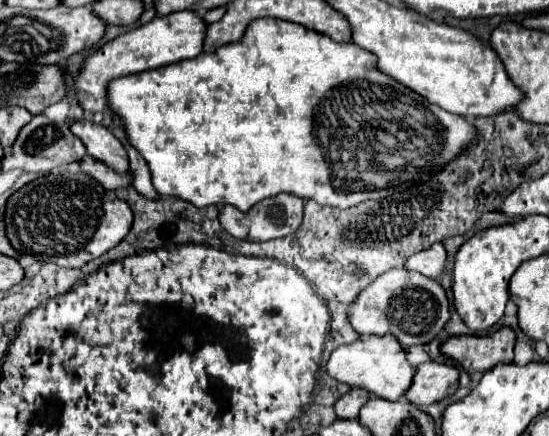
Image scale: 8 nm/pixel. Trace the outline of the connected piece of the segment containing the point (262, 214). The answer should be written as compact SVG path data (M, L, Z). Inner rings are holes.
M278 193L274 197L256 203L248 213L242 213L232 205L224 205L224 209L220 211L220 223L236 239L268 241L268 239L278 239L288 233L294 233L302 221L302 209L304 209L304 201L300 197L292 193Z

